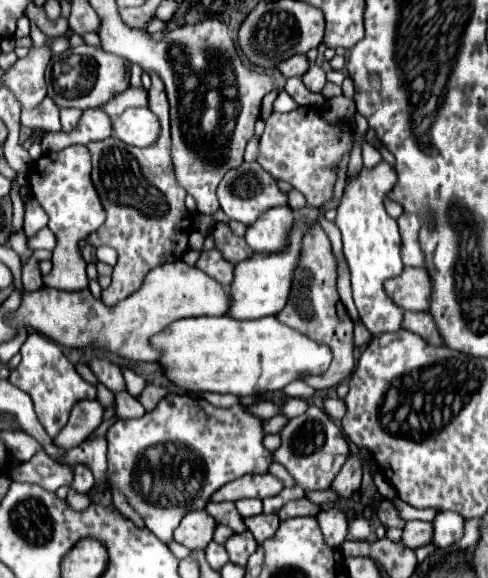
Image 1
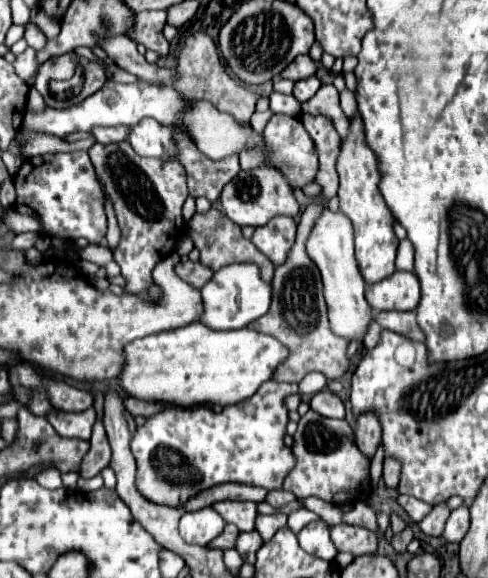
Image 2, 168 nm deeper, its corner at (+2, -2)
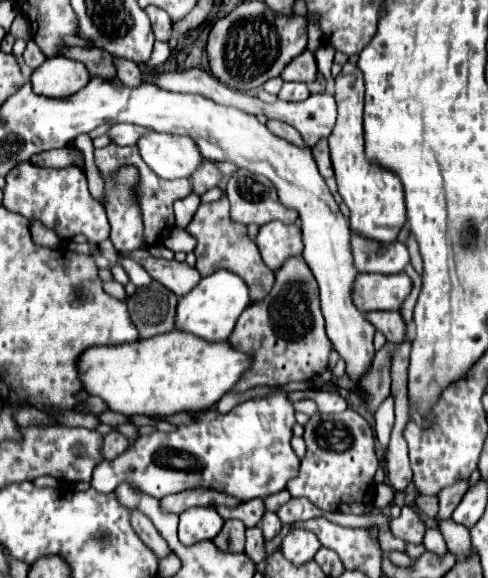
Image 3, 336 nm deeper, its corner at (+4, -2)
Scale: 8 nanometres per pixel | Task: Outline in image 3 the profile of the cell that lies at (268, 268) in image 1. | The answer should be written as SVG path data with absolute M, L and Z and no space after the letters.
M218 270L212 276L202 278L188 296L178 300L176 308L176 330L194 334L198 338L204 338L208 342L222 342L228 340L228 336L234 330L234 324L238 316L242 314L244 308L248 308L250 296L248 296L248 286L246 282L228 272L228 270Z

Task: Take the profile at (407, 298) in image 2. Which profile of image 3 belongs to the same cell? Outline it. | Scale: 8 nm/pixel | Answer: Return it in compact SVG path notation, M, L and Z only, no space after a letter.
M358 274L352 288L352 302L358 310L400 310L412 290L408 274Z

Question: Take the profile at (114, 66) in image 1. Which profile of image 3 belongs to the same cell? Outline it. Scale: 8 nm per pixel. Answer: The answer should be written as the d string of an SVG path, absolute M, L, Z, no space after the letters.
M56 56L36 68L30 82L36 94L62 98L76 94L80 88L84 88L90 82L90 72L82 62L70 60L66 56Z

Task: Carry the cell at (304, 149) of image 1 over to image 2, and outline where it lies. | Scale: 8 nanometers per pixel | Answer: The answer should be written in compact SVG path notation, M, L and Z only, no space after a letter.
M274 114L264 128L264 142L266 142L266 148L268 148L270 164L282 172L282 176L288 180L288 184L292 188L302 190L304 186L308 186L316 180L318 152L316 152L316 146L312 142L310 134L302 126L300 118L286 116L286 114Z

